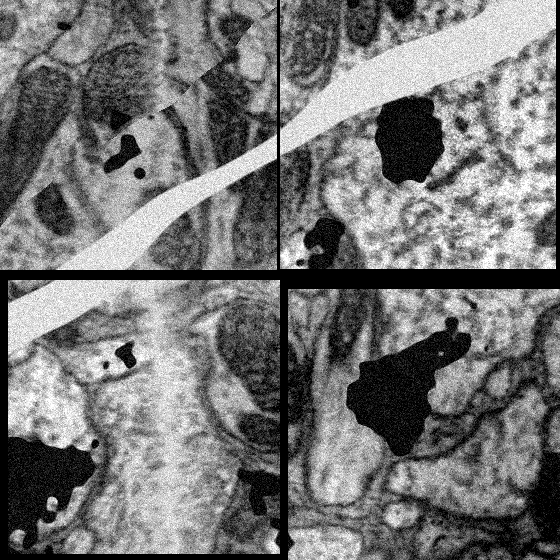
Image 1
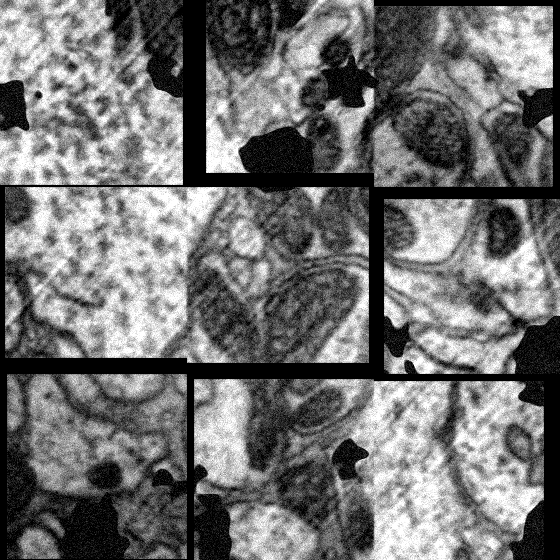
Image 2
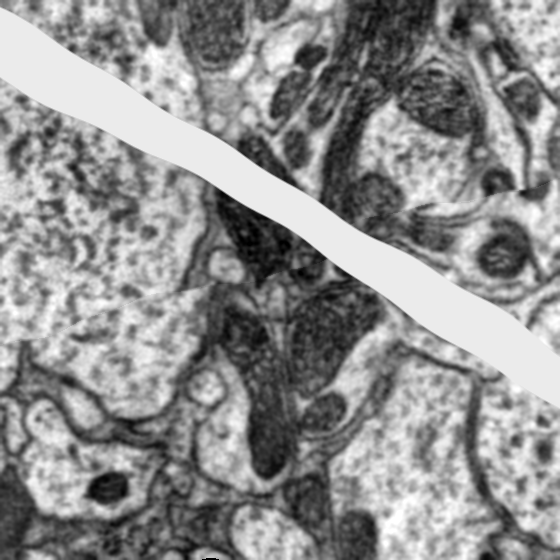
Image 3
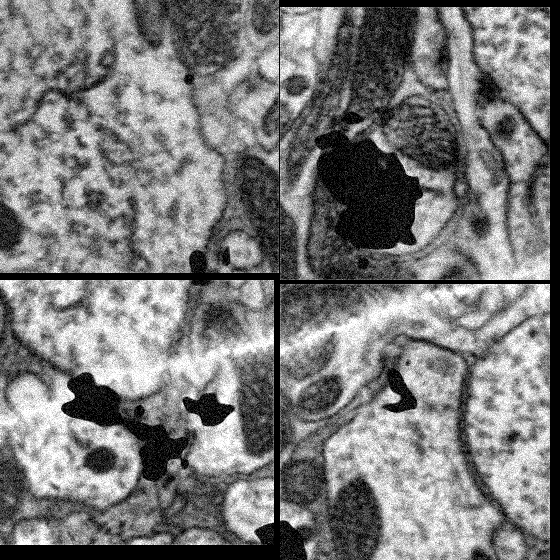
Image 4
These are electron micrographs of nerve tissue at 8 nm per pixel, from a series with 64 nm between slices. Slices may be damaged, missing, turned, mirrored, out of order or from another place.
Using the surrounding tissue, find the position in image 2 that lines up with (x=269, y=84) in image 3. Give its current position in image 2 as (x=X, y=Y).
(x=295, y=83)

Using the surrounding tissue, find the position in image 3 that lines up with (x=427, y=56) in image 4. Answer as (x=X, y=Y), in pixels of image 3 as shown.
(x=445, y=23)

